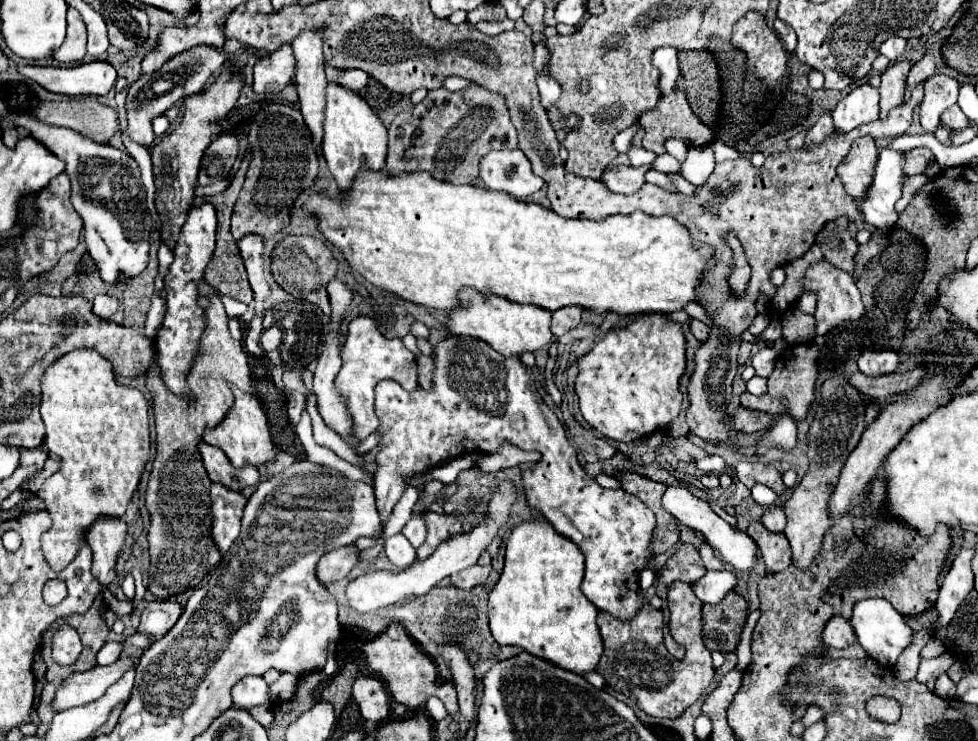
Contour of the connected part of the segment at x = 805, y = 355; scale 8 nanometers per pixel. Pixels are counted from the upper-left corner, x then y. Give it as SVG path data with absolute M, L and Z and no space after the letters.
M793 345L787 351L783 351L777 359L777 367L769 377L769 391L761 397L755 397L751 393L741 395L741 407L753 409L753 411L765 411L769 415L779 413L791 413L795 421L803 421L807 417L807 411L811 403L815 401L815 379L817 379L817 345Z

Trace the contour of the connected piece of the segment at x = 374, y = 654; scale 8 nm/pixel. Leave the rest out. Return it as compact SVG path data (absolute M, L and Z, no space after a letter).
M391 623L381 635L377 635L373 641L363 645L363 667L369 674L373 674L385 681L387 691L397 703L403 703L408 709L414 710L427 703L429 697L439 697L443 705L447 707L451 717L457 717L459 705L457 705L457 693L453 685L437 681L437 667L433 659L417 649L419 645L409 637L403 625Z

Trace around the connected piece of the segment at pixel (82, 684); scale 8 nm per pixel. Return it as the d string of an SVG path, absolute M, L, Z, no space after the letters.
M119 659L109 667L95 667L85 673L73 673L67 677L57 689L53 707L57 711L65 711L77 705L85 705L103 697L107 687L111 687L119 677L123 677L125 669L135 667L135 659Z

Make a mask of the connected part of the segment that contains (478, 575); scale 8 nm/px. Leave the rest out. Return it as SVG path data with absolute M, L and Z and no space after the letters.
M471 565L471 567L467 567L467 569L459 571L459 573L453 573L451 575L451 583L455 587L459 587L459 589L471 589L475 585L485 583L487 577L489 577L489 573L491 573L491 565L485 565L485 567Z

